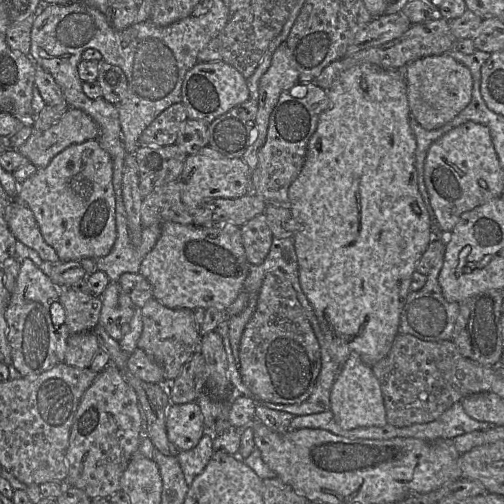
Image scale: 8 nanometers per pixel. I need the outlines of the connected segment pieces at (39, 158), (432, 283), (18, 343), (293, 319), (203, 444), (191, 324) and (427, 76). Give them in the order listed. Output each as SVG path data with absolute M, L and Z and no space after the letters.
M69 108L50 128L33 131L22 145L11 148L41 169L68 146L97 140L98 135L99 128L90 116L79 109Z
M440 252L427 275L425 285L418 291L410 291L400 309L399 333L411 334L424 341L452 341L455 322L459 315L460 303L447 301L438 282L444 263L444 252Z
M32 260L21 261L5 318L7 340L11 348L11 364L22 377L38 375L64 362L70 333L65 323L54 325L50 314L50 307L59 301L59 294L60 288Z
M281 270L266 274L252 317L239 346L238 372L260 400L275 404L301 404L312 394L321 370L321 351L296 291Z
M204 433L197 446L190 450L180 451L177 455L185 481L189 486L210 461L213 454L213 439L214 435Z
M152 298L141 308L142 333L137 348L163 368L165 382L173 382L180 374L183 365L200 350L200 327L197 326L191 309L168 308Z
M449 53L430 55L404 67L411 117L426 130L442 127L455 118L471 101L473 79L469 68Z

